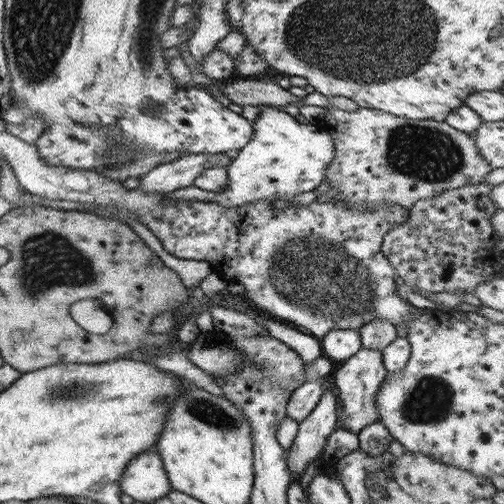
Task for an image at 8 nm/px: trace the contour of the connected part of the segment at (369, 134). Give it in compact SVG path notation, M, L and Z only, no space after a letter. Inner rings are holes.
M331 104L325 106L322 118L312 124L331 137L335 156L325 170L325 179L329 188L337 190L333 202L349 203L360 212L374 210L383 203L393 203L410 210L413 203L425 198L433 198L447 189L456 189L465 185L478 185L491 172L492 168L481 154L477 153L475 141L468 134L455 130L443 121L406 119L380 110L361 108L348 112Z

